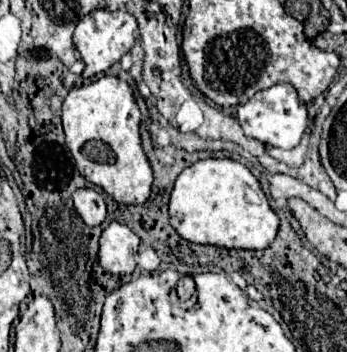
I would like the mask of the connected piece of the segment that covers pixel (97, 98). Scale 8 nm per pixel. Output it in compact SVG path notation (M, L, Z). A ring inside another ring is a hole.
M103 76L87 86L73 88L63 102L65 138L79 172L119 204L141 204L151 194L153 170L141 146L139 124L141 112L133 88L119 76Z

